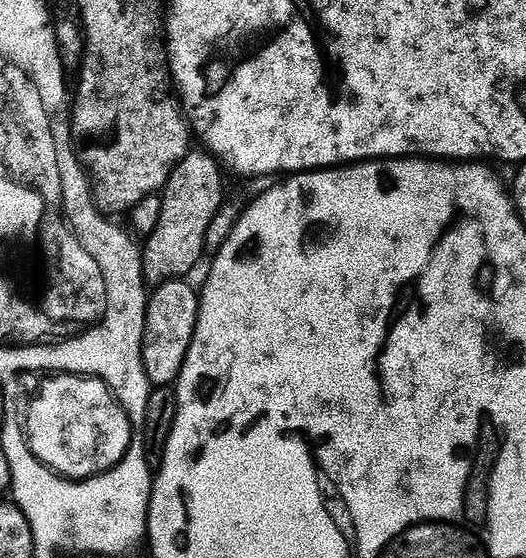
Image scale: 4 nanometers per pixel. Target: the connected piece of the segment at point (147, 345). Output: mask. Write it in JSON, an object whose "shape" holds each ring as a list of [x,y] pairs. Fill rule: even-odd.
{"shape":[[[167,279],[159,290],[150,294],[147,303],[146,330],[142,334],[143,366],[147,368],[147,378],[152,386],[174,386],[187,361],[187,352],[199,326],[199,303],[201,293],[194,289],[187,279]]]}

